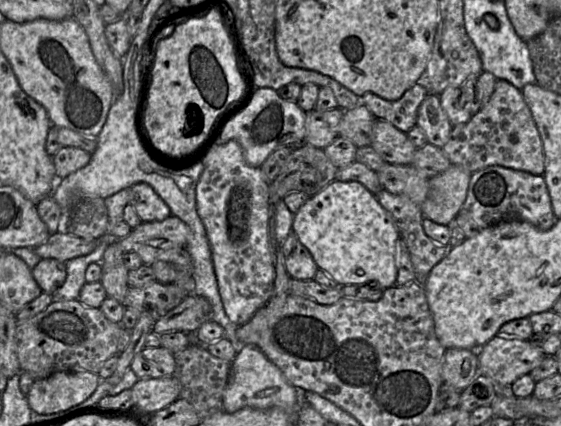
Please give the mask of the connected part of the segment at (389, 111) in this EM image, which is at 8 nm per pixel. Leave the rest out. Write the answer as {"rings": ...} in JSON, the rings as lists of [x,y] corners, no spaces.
{"rings":[[[414,84],[398,100],[387,100],[373,93],[366,93],[363,104],[377,119],[383,119],[407,133],[417,124],[418,109],[428,91],[423,85]]]}

